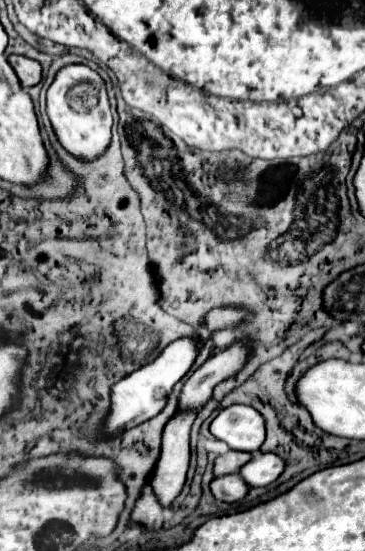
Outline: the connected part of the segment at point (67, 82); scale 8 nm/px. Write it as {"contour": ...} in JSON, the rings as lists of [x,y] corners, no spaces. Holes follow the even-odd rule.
{"contour":[[[67,64],[57,72],[53,84],[47,90],[47,116],[63,148],[75,156],[93,160],[111,142],[113,118],[109,112],[105,80],[85,64]],[[71,102],[79,102],[79,110],[73,110]]]}

